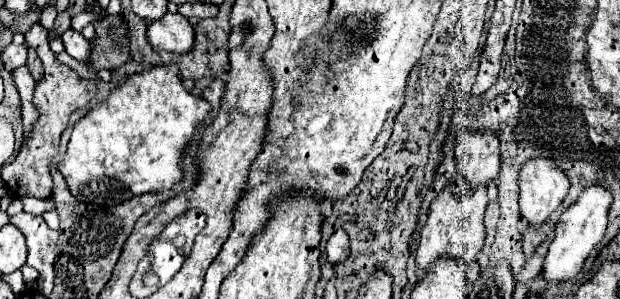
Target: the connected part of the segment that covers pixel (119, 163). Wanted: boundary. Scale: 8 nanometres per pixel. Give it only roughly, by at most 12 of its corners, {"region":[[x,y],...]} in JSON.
{"region":[[176,64],[120,80],[58,170],[114,206],[182,180],[210,104]]}

